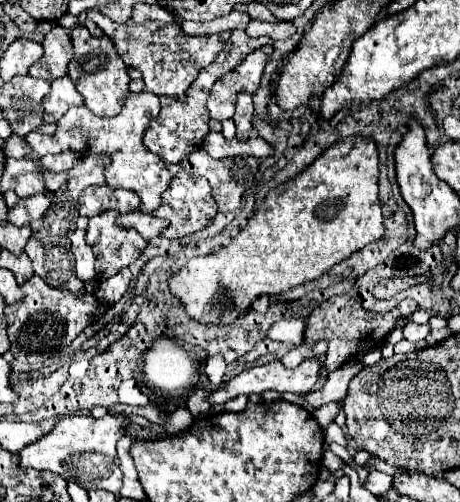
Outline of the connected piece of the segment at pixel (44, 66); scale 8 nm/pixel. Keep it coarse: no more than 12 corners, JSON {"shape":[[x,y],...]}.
{"shape":[[56,24],[30,76],[52,82],[68,72],[72,42]]}

